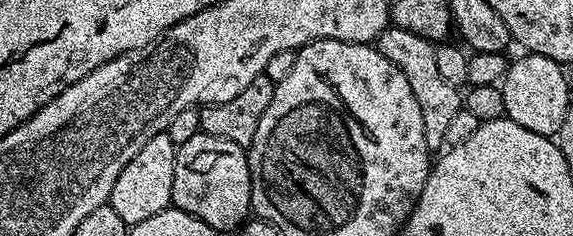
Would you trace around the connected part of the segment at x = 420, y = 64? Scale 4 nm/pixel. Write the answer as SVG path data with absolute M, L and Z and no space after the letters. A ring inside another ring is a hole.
M391 24L377 39L376 47L384 59L396 63L400 71L404 71L404 79L412 86L412 95L416 95L416 103L420 103L420 115L424 115L424 139L431 151L438 151L446 145L448 127L456 111L464 108L464 93L459 86L448 83L440 76L436 64L435 42L415 35L412 31L404 31L404 27Z

